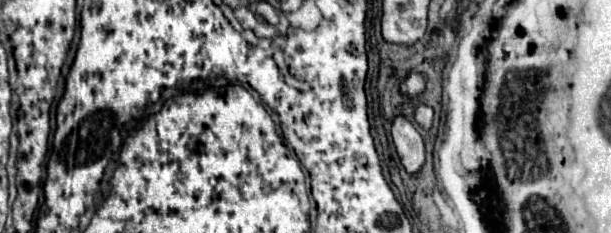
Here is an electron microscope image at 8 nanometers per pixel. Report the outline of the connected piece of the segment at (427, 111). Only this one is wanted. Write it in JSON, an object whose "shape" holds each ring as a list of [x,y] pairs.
{"shape":[[[417,105],[417,109],[415,109],[415,121],[423,129],[431,129],[433,127],[433,109],[427,107],[427,105]]]}

